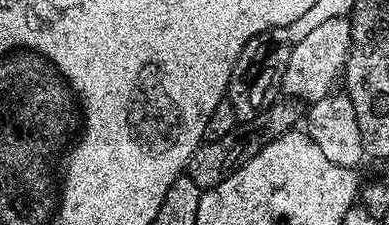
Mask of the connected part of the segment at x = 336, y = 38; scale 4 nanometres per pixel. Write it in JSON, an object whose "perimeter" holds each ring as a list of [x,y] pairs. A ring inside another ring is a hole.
{"perimeter":[[[349,17],[328,20],[328,24],[320,24],[308,36],[297,39],[291,45],[288,56],[288,68],[284,72],[282,90],[291,99],[301,100],[309,104],[320,100],[325,94],[335,89],[334,81],[343,77],[346,61],[350,55],[350,20]]]}

